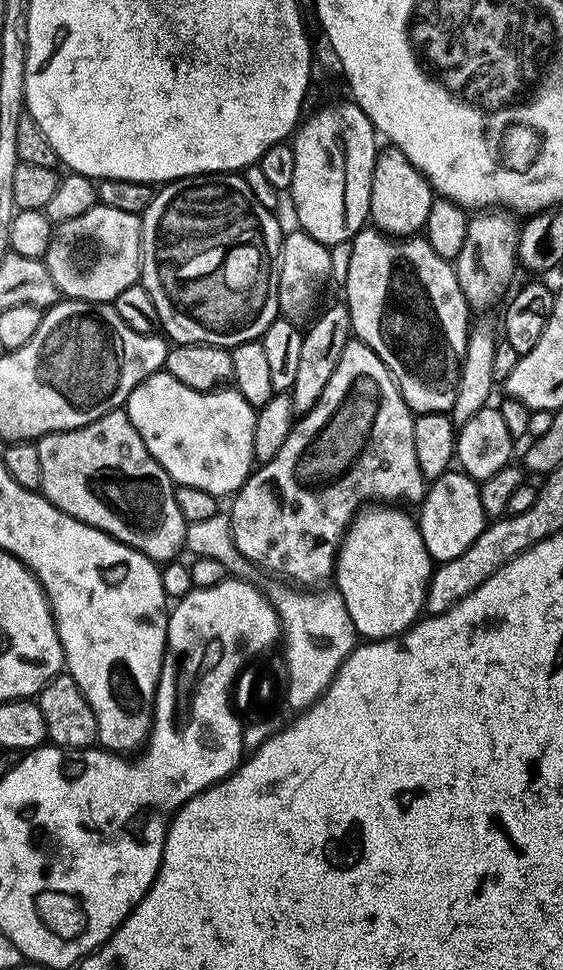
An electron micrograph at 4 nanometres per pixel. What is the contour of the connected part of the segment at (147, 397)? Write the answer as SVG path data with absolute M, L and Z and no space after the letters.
M167 370L155 372L150 378L146 378L128 395L126 411L130 422L138 430L138 434L142 438L142 442L146 442L146 450L150 450L150 454L162 465L166 470L166 474L170 474L170 478L177 485L185 484L186 486L198 486L198 490L206 490L210 494L214 494L218 498L228 498L240 491L242 485L248 481L249 476L254 471L254 457L252 455L252 447L254 446L254 422L256 421L257 409L251 408L246 402L246 398L242 398L242 394L235 390L213 390L211 392L195 392L190 390L190 386L186 386L182 382L178 382L178 378L174 378Z

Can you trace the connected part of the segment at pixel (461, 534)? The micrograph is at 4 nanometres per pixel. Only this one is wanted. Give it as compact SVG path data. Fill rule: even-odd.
M461 470L443 472L437 480L431 481L418 511L422 542L426 542L426 550L436 564L445 564L458 558L458 554L466 551L483 534L486 527L480 484Z

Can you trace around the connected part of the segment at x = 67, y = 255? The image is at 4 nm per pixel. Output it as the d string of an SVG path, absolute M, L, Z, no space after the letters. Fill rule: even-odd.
M96 202L96 205L85 207L83 212L77 216L71 216L69 220L64 220L61 224L55 225L52 233L52 241L48 247L48 253L42 257L45 266L48 267L50 278L57 285L60 292L70 300L89 300L91 304L106 304L114 302L118 298L118 294L122 294L122 290L126 290L131 284L137 283L140 279L140 261L142 259L142 220L135 212L127 212L126 210L118 210L113 208L111 204Z

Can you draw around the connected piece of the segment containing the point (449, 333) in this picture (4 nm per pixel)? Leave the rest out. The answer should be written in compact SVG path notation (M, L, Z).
M365 226L352 237L351 248L348 273L344 276L343 299L348 305L355 339L370 346L370 350L382 358L412 413L451 413L470 331L470 300L458 284L455 267L434 254L434 246L430 246L430 242L420 234L397 238L375 226Z

